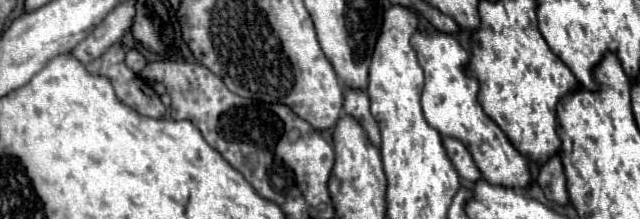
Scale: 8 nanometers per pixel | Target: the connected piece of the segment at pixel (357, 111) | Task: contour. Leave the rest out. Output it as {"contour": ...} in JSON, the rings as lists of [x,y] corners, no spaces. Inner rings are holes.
{"contour":[[[346,91],[344,95],[344,113],[362,123],[364,131],[368,133],[368,139],[374,147],[380,147],[380,131],[378,123],[370,115],[370,99],[364,91]]]}

